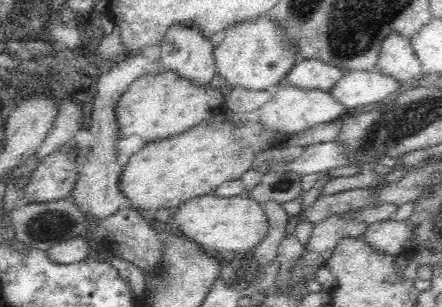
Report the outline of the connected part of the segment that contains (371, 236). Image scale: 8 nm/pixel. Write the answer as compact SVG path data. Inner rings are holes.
M388 220L369 223L363 237L375 249L397 255L413 244L413 225L405 220Z

